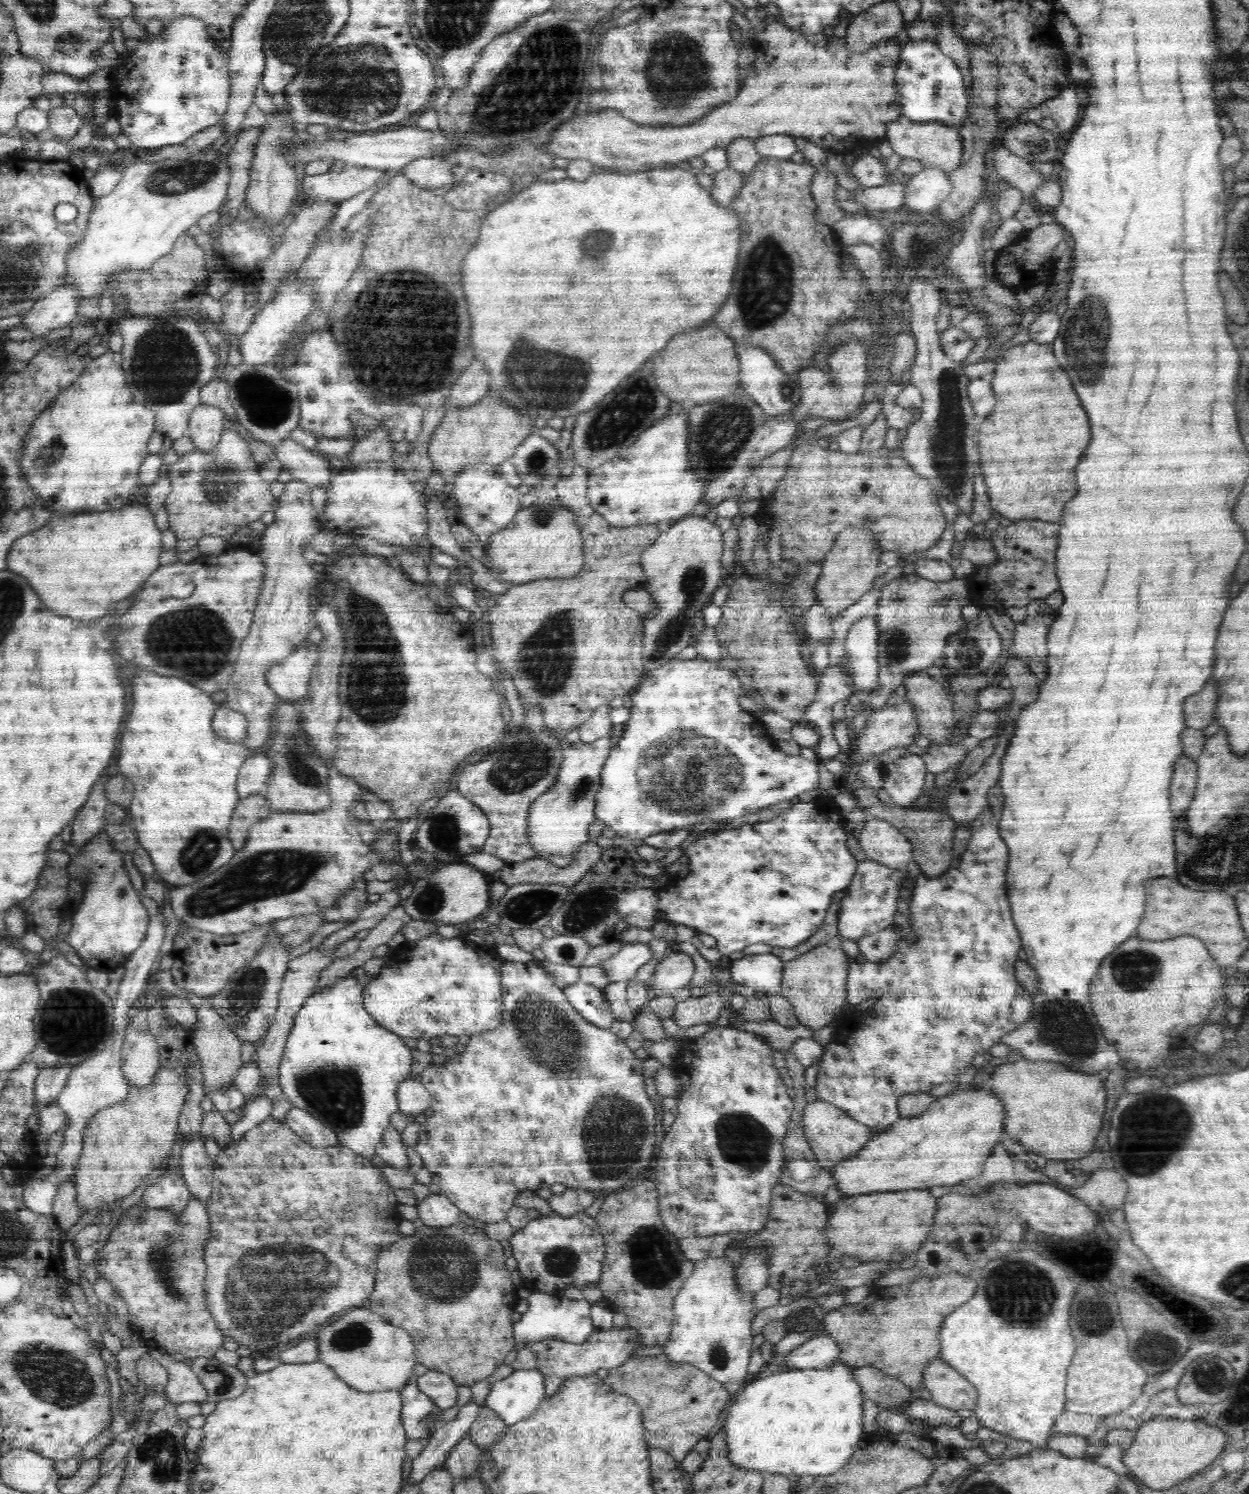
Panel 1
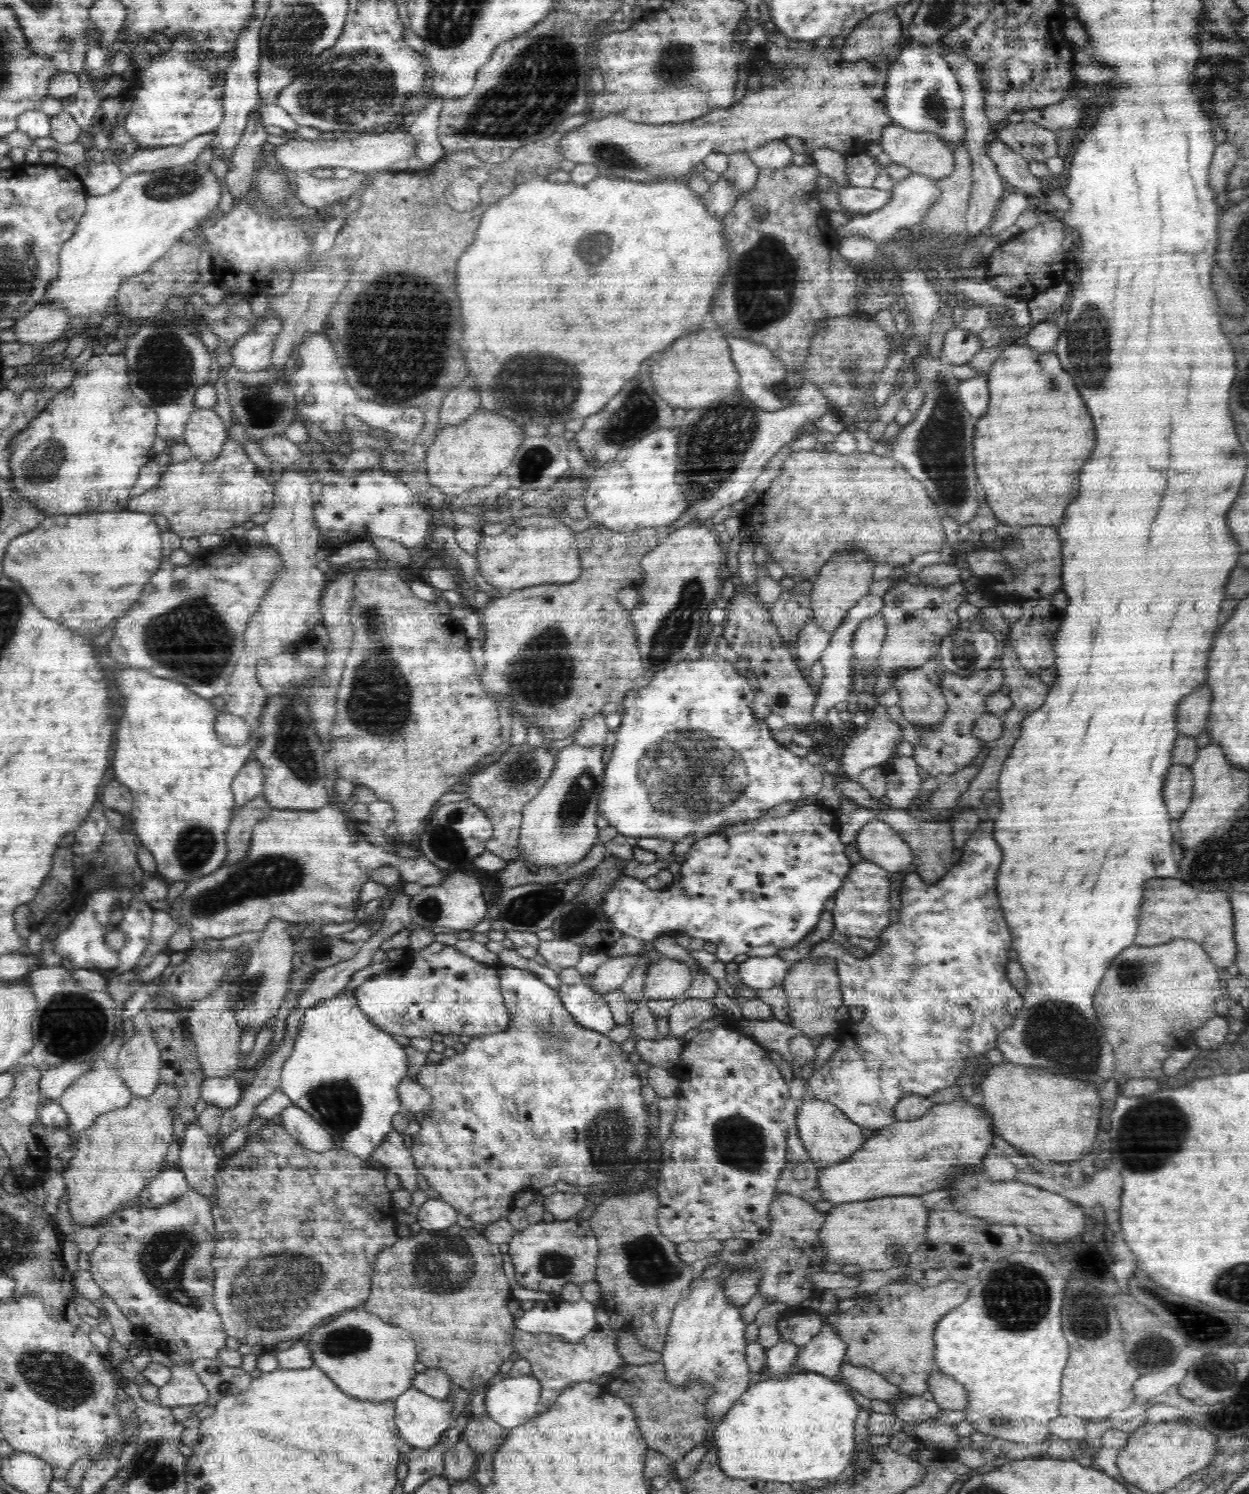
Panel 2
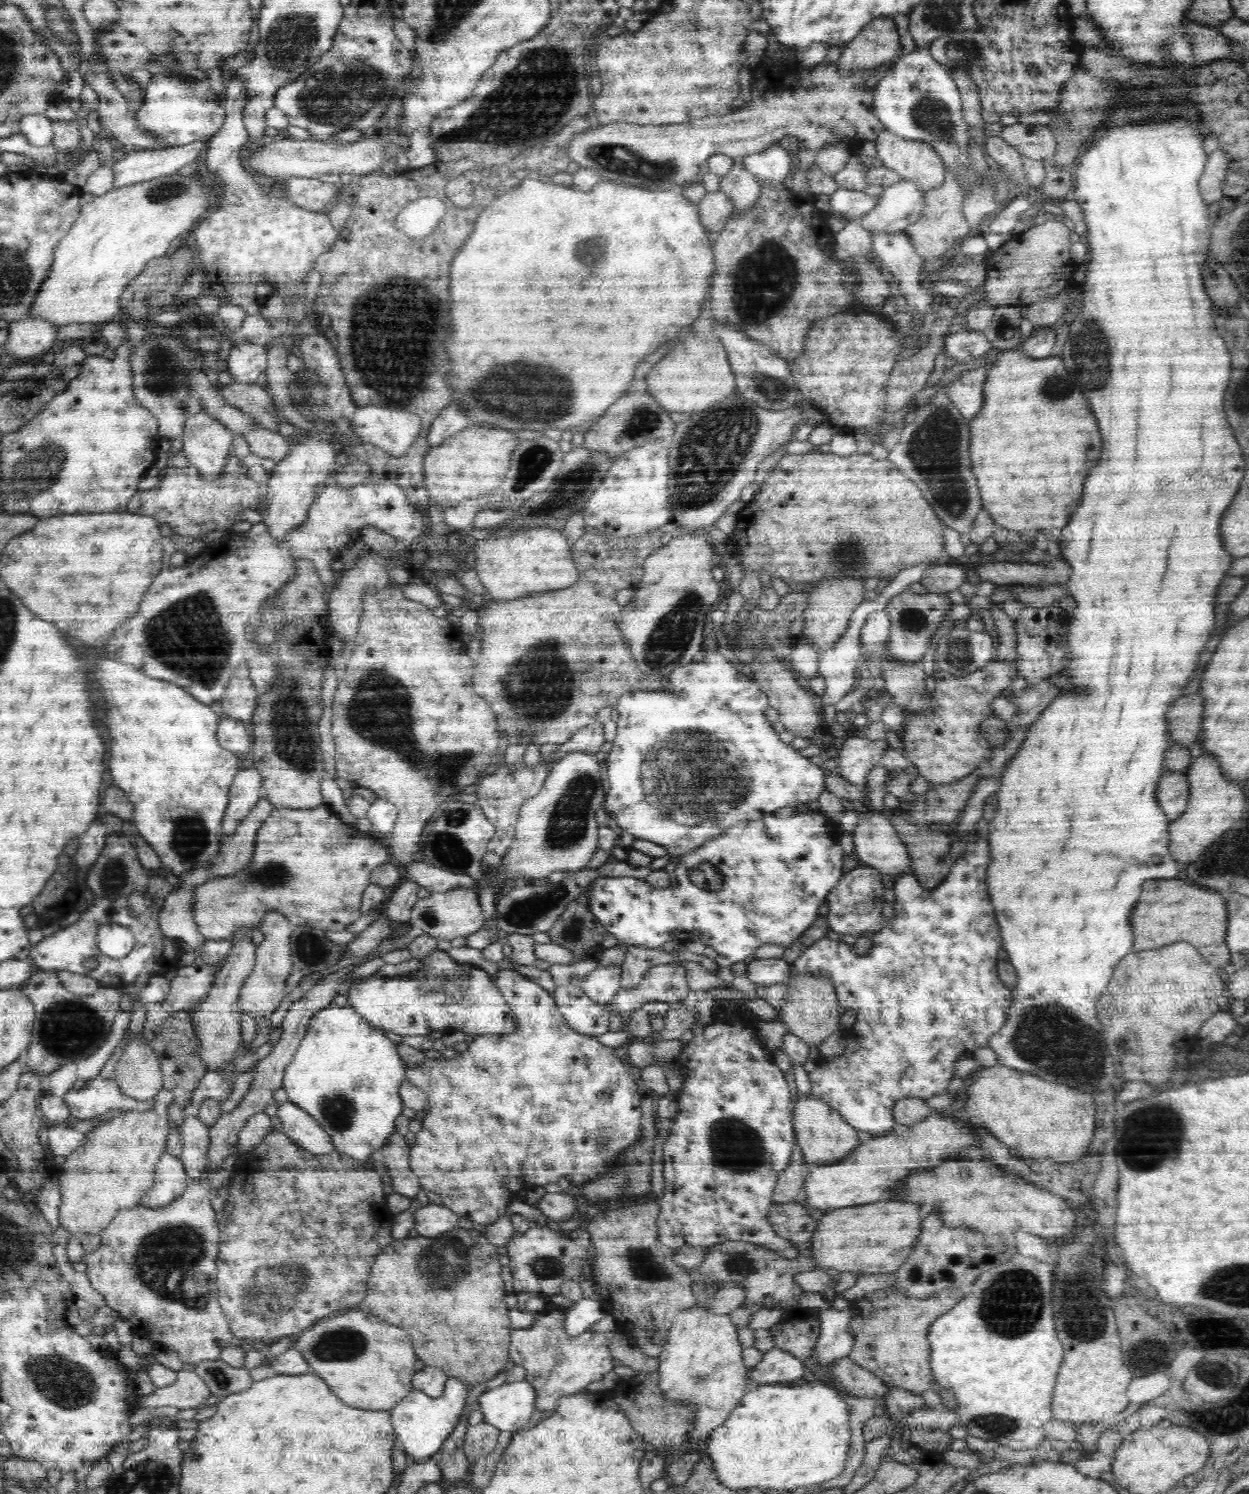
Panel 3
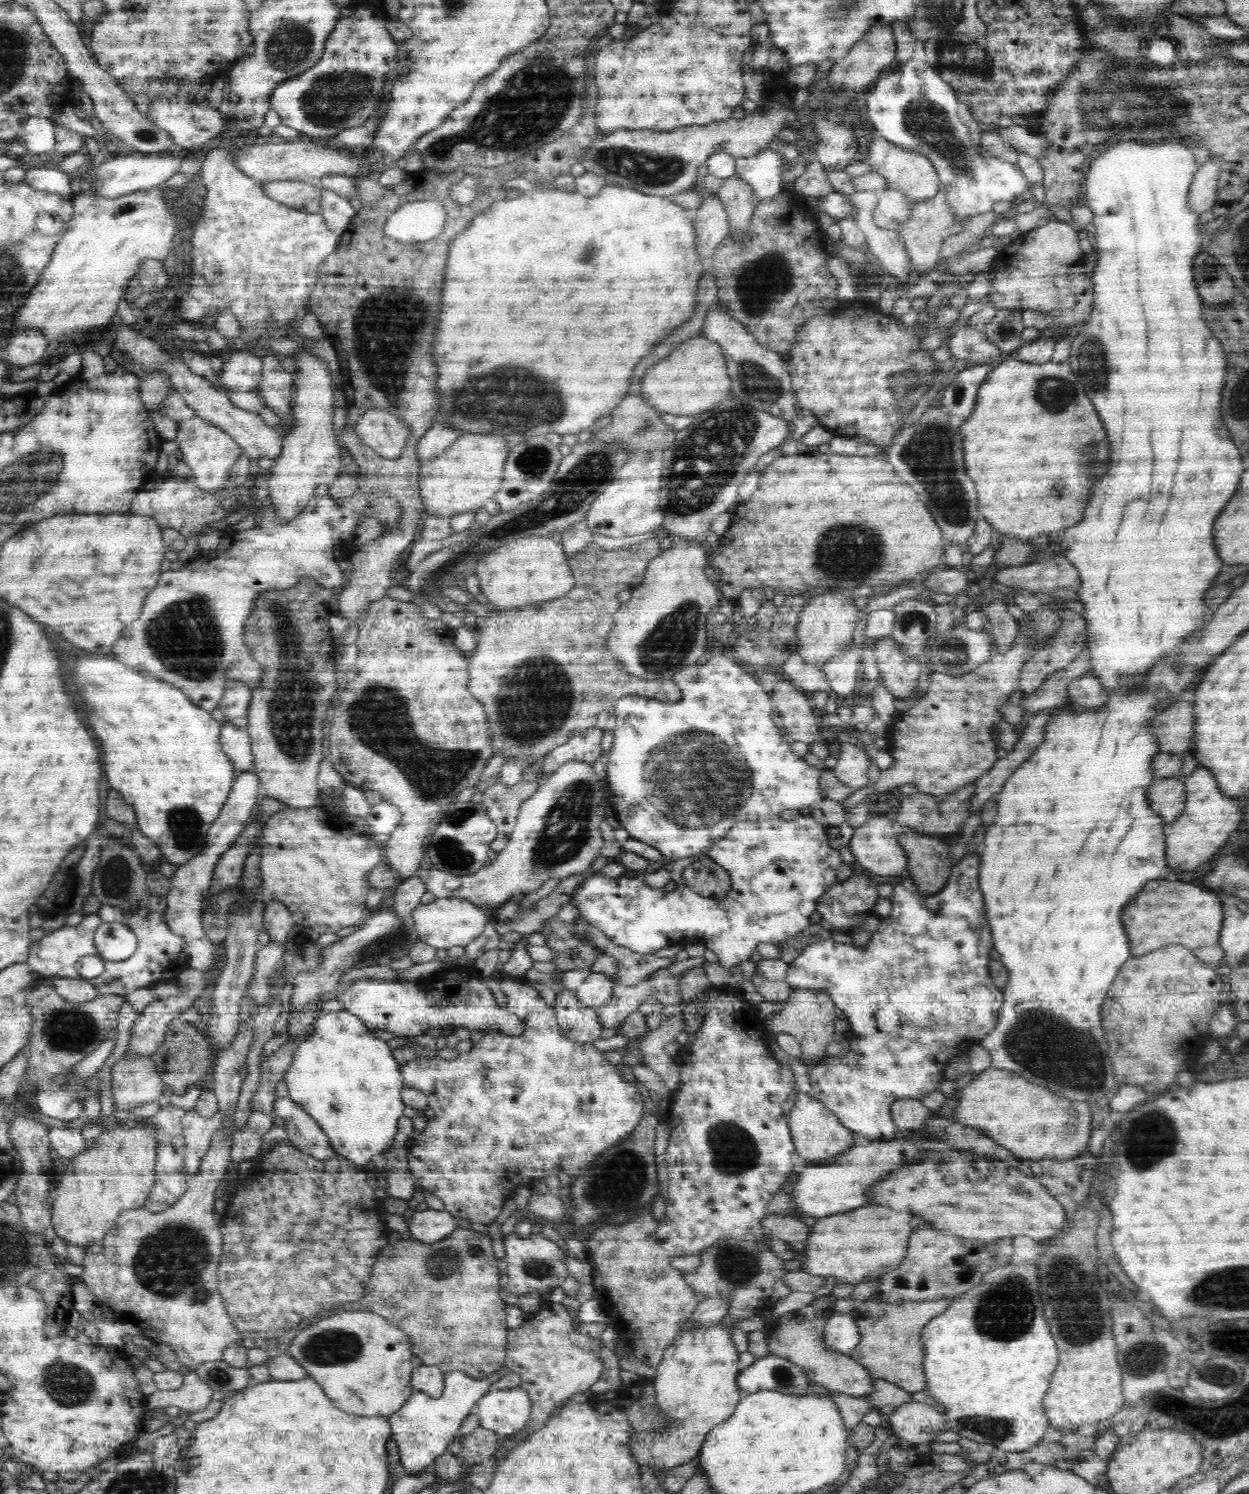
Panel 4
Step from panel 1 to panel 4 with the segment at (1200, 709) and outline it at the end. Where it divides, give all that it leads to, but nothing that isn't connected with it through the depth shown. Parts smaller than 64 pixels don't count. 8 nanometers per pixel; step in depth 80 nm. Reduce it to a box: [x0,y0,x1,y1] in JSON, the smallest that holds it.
[1149,701,1195,754]

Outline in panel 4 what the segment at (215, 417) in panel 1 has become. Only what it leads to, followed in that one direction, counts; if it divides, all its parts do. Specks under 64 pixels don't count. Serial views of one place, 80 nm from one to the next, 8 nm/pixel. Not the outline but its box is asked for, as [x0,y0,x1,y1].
[174,416,240,494]

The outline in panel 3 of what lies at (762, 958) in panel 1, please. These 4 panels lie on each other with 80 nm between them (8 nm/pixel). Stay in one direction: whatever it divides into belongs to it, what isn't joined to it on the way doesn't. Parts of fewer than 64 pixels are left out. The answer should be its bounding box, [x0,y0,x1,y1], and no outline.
[747,959,791,987]

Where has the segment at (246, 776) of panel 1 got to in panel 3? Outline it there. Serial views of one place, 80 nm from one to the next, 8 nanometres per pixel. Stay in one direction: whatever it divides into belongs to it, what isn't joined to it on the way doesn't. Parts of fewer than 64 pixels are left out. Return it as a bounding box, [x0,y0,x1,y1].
[220,764,263,840]

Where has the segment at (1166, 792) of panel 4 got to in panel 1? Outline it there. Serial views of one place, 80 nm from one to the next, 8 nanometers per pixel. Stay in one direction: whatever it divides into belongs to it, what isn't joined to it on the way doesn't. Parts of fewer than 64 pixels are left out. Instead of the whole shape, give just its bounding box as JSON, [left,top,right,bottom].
[1169,755,1198,817]

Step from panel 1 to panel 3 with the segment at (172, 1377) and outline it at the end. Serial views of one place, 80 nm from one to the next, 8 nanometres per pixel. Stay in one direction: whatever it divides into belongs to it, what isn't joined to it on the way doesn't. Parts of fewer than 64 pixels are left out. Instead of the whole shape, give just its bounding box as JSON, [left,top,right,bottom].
[139,1367,211,1409]

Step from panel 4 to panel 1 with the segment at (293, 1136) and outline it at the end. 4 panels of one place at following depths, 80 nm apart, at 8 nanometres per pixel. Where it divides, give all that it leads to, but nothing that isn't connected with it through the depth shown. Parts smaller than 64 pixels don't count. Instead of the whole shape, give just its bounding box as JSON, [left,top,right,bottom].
[284,1107,336,1148]

